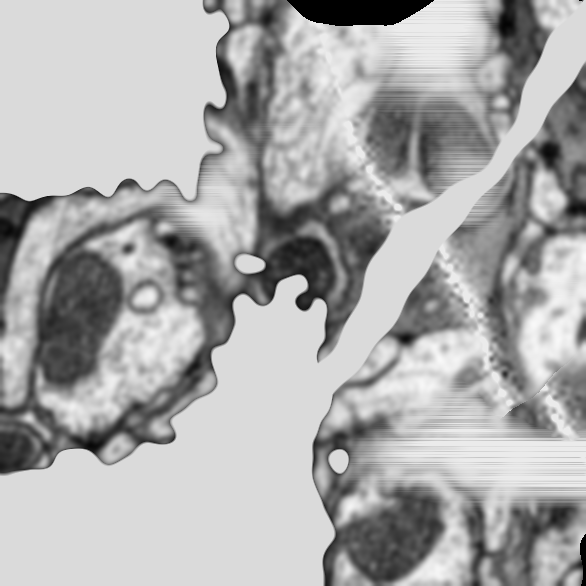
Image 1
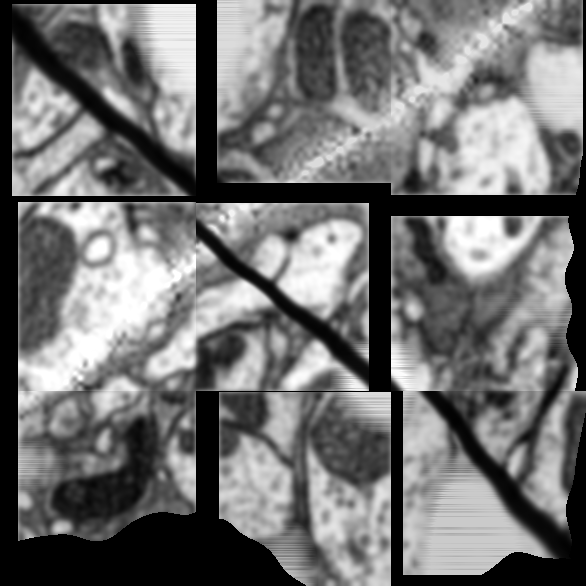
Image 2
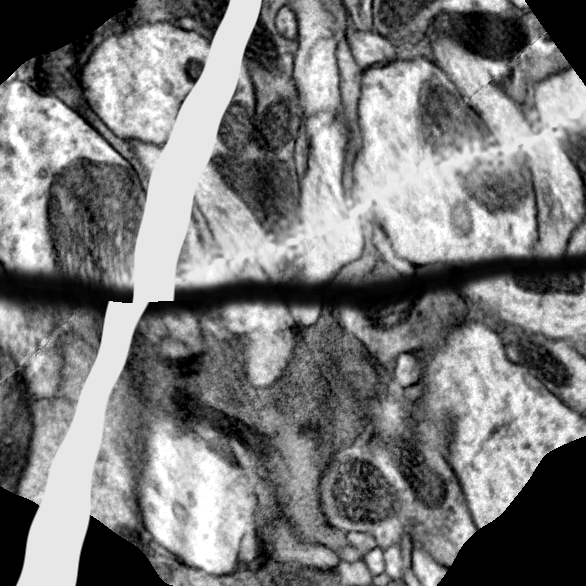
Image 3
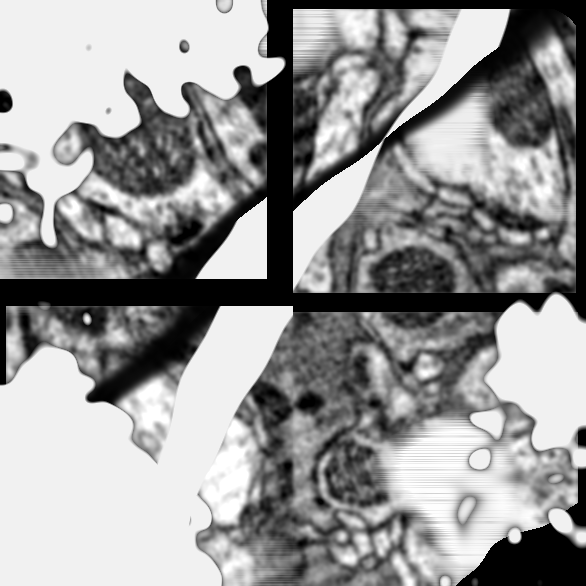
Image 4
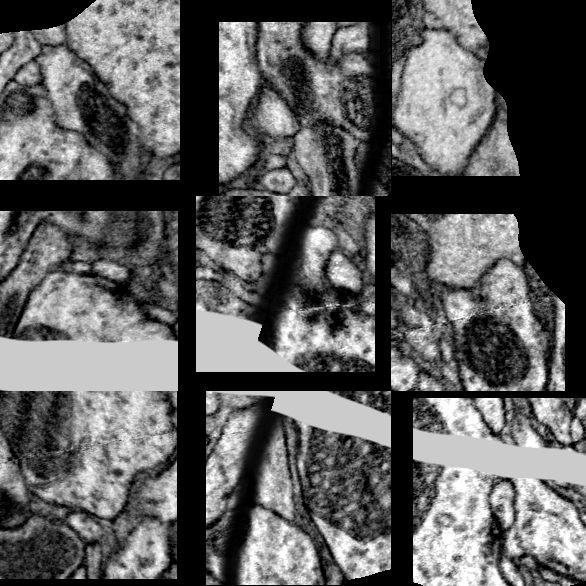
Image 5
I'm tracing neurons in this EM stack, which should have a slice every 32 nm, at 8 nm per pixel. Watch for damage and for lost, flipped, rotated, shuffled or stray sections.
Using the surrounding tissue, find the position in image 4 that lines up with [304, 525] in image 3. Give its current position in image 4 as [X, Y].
[293, 495]

